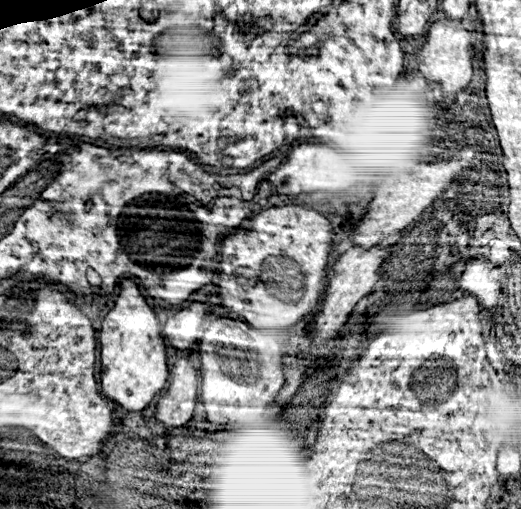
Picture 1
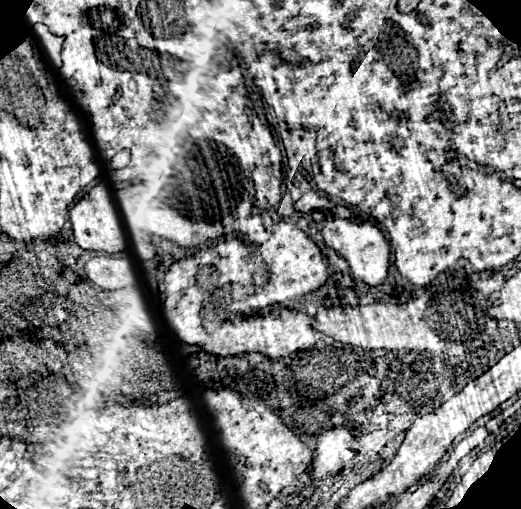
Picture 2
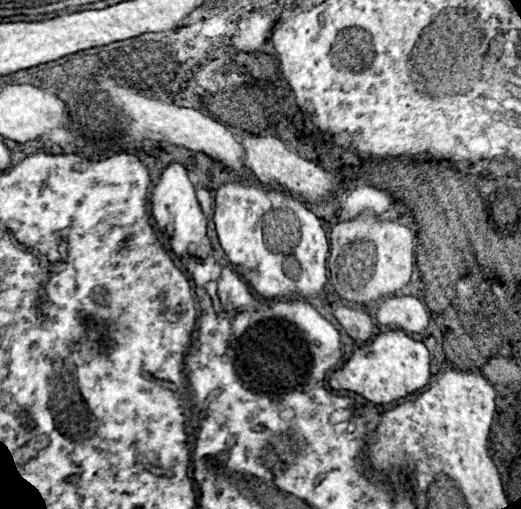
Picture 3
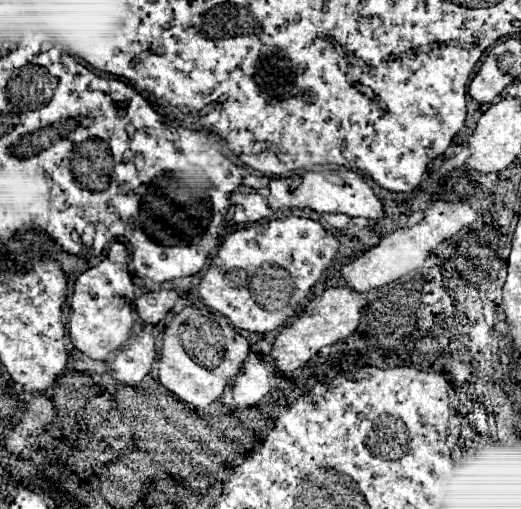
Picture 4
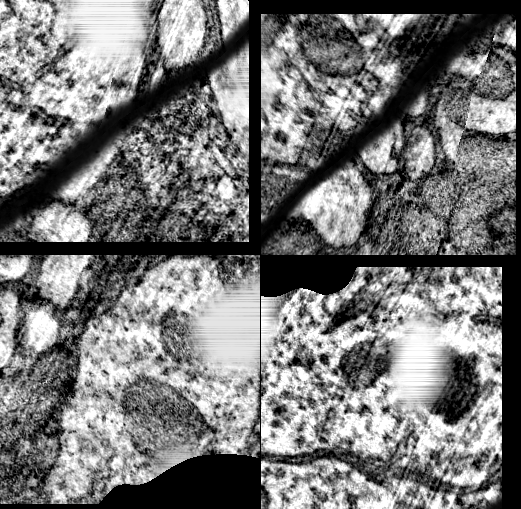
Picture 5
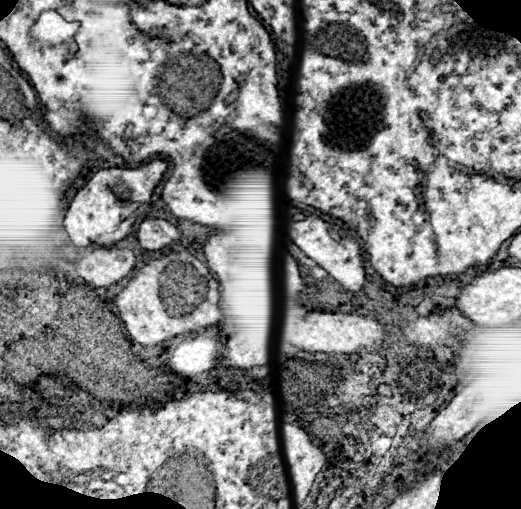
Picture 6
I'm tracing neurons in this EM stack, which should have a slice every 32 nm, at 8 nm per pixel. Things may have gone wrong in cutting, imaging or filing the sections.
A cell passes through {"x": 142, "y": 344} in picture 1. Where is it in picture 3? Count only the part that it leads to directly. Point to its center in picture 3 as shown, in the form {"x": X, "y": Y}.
{"x": 396, "y": 363}

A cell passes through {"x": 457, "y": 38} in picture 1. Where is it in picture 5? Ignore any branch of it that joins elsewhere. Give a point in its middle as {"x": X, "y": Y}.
{"x": 184, "y": 15}

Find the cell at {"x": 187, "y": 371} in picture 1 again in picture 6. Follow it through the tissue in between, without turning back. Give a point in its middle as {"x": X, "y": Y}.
{"x": 105, "y": 268}

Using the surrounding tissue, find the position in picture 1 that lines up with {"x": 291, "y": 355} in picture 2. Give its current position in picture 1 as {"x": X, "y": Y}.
{"x": 376, "y": 279}

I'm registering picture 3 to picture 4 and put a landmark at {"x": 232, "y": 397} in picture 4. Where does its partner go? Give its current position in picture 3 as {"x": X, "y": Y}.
{"x": 387, "y": 211}

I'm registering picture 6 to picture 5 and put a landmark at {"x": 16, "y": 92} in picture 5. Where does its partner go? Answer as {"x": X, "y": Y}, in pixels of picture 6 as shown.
{"x": 430, "y": 157}

